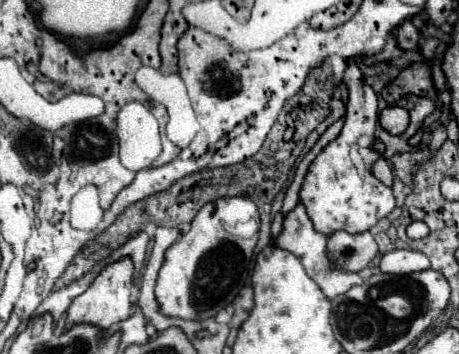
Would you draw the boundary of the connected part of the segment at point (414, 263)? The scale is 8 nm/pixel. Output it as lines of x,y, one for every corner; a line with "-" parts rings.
393,249
381,257
379,269
383,273
391,273
391,275
409,275
415,271
429,269
429,259
419,251

